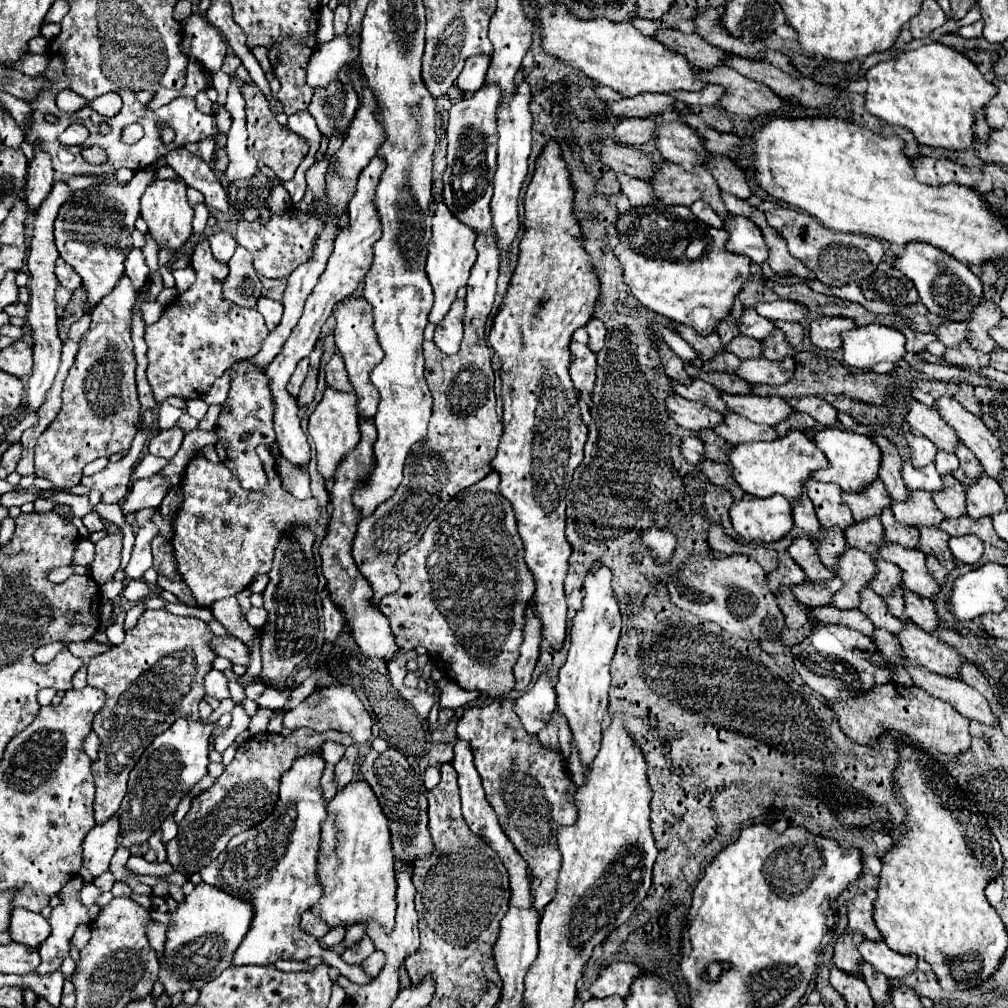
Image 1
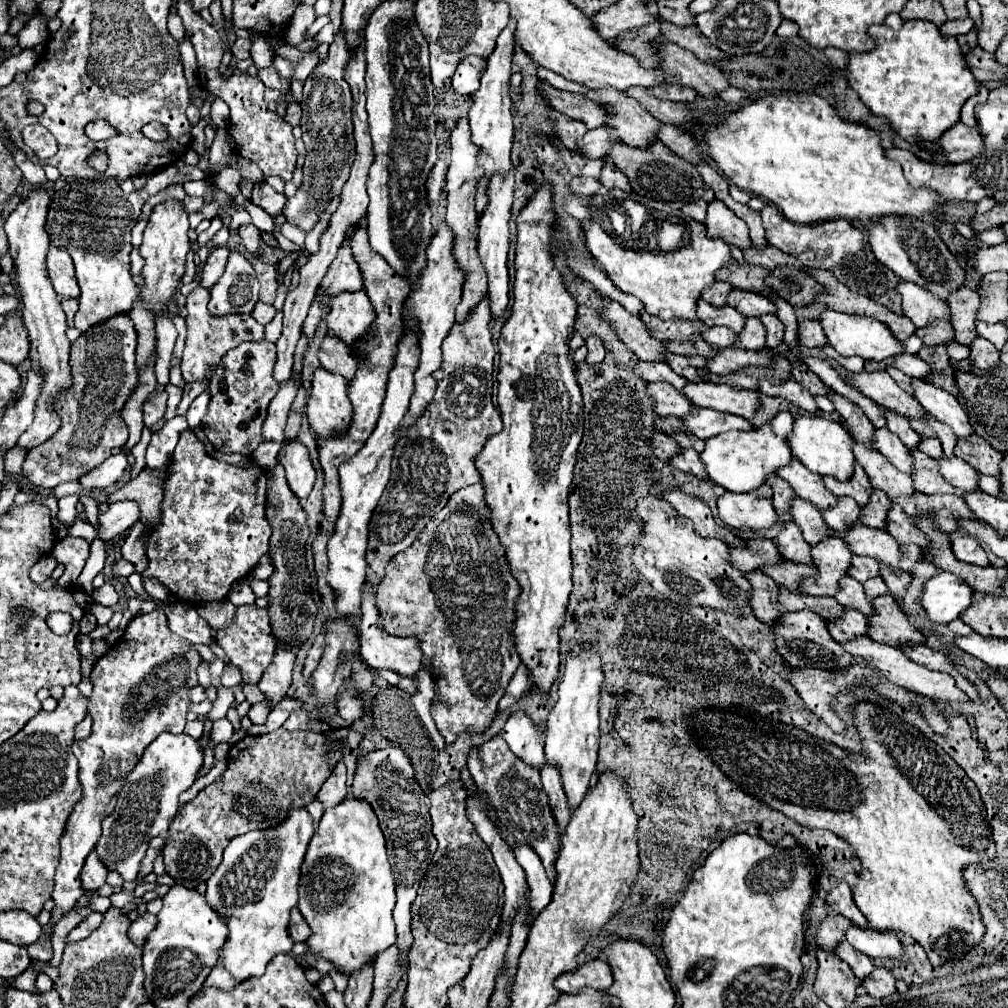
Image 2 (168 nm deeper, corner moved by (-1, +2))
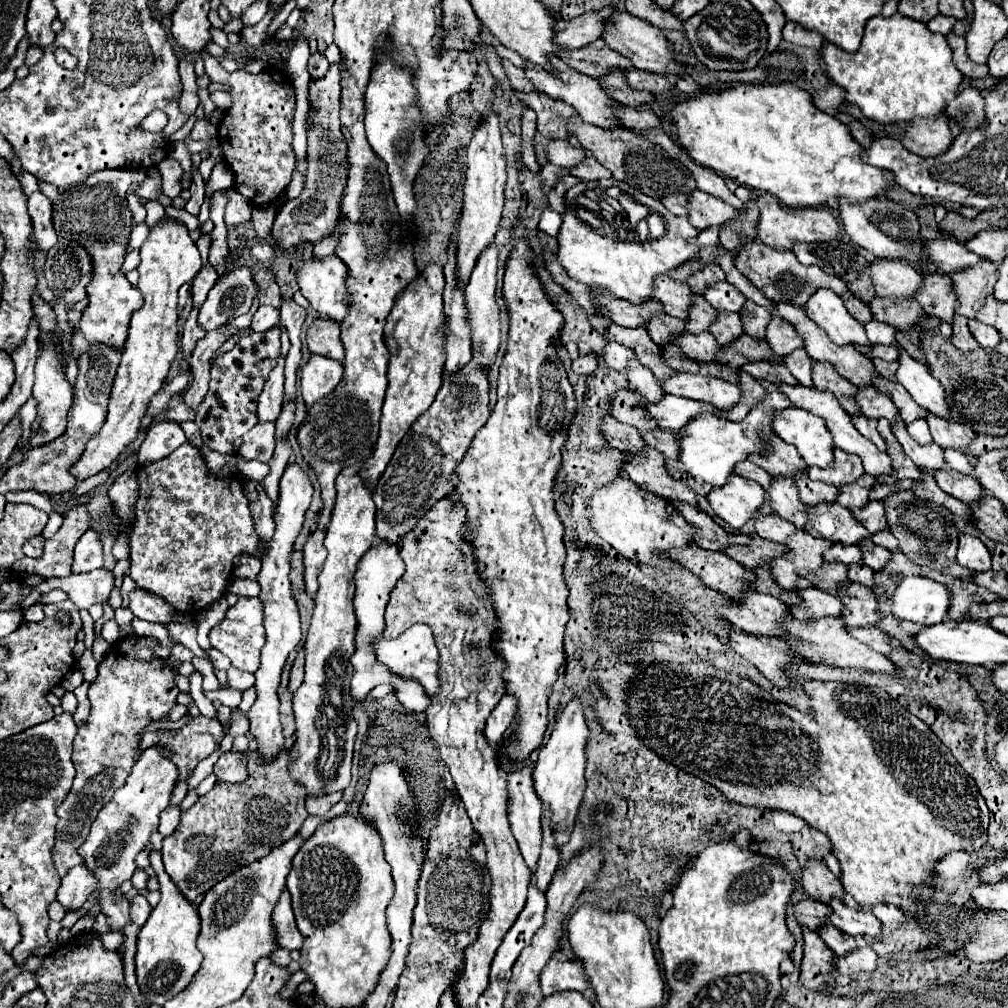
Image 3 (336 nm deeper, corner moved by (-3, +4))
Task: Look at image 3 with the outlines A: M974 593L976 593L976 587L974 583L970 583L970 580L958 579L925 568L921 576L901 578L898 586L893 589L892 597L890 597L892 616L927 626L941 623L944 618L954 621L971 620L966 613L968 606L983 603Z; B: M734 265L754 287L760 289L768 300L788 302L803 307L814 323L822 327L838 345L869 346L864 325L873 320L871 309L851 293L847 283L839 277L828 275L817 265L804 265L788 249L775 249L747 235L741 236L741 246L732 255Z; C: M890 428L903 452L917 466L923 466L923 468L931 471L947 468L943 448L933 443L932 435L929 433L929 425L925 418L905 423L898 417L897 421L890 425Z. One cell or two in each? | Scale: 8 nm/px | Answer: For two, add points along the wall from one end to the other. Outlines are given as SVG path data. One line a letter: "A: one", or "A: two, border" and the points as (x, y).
A: two, border (921, 575), (936, 580), (947, 588), (951, 595), (947, 605), (947, 617)
B: two, border (803, 306), (818, 288), (825, 287), (830, 289), (843, 302), (846, 310), (863, 325)
C: two, border (907, 423), (907, 432), (919, 444), (932, 442)

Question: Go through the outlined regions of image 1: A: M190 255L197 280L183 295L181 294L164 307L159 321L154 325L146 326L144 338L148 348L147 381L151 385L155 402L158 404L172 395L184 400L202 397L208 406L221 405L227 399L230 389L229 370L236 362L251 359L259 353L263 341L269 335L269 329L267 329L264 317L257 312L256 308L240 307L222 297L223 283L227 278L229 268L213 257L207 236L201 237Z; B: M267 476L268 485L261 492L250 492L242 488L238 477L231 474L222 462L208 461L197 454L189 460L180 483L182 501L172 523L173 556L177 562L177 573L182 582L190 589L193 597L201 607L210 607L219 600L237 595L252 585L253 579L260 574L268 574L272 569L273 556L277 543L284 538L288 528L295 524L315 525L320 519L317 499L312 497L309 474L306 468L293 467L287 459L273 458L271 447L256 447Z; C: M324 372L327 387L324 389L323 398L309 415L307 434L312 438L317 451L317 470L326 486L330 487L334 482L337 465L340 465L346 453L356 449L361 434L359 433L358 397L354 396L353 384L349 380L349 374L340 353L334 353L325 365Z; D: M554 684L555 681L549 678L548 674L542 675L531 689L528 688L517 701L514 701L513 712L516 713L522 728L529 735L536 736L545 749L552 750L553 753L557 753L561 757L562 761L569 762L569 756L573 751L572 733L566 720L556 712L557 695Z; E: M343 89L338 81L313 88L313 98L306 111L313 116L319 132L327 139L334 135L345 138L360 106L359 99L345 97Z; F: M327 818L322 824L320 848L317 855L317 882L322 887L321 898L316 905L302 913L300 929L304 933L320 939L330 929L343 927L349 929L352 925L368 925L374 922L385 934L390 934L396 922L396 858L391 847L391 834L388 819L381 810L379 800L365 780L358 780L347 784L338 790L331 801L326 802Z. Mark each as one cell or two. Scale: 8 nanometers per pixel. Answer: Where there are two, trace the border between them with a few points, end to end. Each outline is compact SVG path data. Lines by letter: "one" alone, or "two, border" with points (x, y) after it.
A: two, border (228, 371), (226, 370), (219, 376), (212, 383), (208, 391), (201, 396)
B: two, border (276, 458), (274, 460), (275, 469), (282, 485), (297, 498), (305, 499), (311, 497)
C: two, border (327, 386), (340, 390), (353, 392)
D: two, border (555, 712), (549, 716), (545, 726), (536, 736)
E: one
F: two, border (308, 910), (311, 910), (330, 928)

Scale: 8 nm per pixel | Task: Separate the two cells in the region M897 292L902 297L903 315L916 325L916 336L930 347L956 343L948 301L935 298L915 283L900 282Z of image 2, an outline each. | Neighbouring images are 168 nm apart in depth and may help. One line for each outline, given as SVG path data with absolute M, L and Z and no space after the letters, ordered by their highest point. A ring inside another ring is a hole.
M900 282L897 292L902 297L903 315L911 320L916 328L929 327L934 322L951 322L952 314L948 301L943 302L910 282Z
M934 322L929 327L917 328L915 335L922 338L924 344L928 344L930 347L943 346L946 348L949 343L956 343L951 322Z

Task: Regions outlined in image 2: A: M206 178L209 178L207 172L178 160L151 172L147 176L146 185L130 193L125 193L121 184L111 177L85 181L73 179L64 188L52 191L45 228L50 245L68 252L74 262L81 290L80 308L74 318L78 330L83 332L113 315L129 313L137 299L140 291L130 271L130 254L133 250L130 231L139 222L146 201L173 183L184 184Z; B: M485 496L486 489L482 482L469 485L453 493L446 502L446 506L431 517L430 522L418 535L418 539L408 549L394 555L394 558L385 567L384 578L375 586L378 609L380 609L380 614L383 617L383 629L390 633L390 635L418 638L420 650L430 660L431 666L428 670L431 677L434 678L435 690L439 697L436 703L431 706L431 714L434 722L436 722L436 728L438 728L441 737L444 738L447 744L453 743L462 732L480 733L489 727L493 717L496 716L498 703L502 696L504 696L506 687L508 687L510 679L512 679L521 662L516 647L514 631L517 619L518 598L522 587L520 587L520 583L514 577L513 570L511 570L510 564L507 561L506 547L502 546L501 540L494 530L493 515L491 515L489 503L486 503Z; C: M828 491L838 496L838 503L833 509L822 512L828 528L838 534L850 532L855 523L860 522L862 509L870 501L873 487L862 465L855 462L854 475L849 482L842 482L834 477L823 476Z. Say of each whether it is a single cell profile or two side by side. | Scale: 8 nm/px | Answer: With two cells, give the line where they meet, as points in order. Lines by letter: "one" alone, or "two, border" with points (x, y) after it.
A: one
B: one
C: two, border (838, 496), (853, 498), (861, 506)

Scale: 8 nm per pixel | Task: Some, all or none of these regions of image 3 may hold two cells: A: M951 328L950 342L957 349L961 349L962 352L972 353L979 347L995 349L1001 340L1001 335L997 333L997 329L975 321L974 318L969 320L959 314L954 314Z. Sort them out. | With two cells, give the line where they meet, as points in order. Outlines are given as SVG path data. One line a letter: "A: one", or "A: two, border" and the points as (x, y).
A: two, border (969, 320), (967, 322), (968, 331), (979, 346)

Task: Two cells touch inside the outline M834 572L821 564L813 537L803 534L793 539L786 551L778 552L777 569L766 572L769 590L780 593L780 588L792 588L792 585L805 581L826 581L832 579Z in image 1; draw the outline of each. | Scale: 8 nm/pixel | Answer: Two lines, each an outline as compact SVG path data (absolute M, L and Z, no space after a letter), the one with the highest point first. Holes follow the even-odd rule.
M803 534L803 536L793 539L786 551L804 571L808 581L826 581L834 576L834 572L821 564L813 537Z
M788 551L778 552L777 569L766 572L769 590L773 594L780 593L780 588L792 588L792 585L804 584L807 577L801 567L799 567Z

